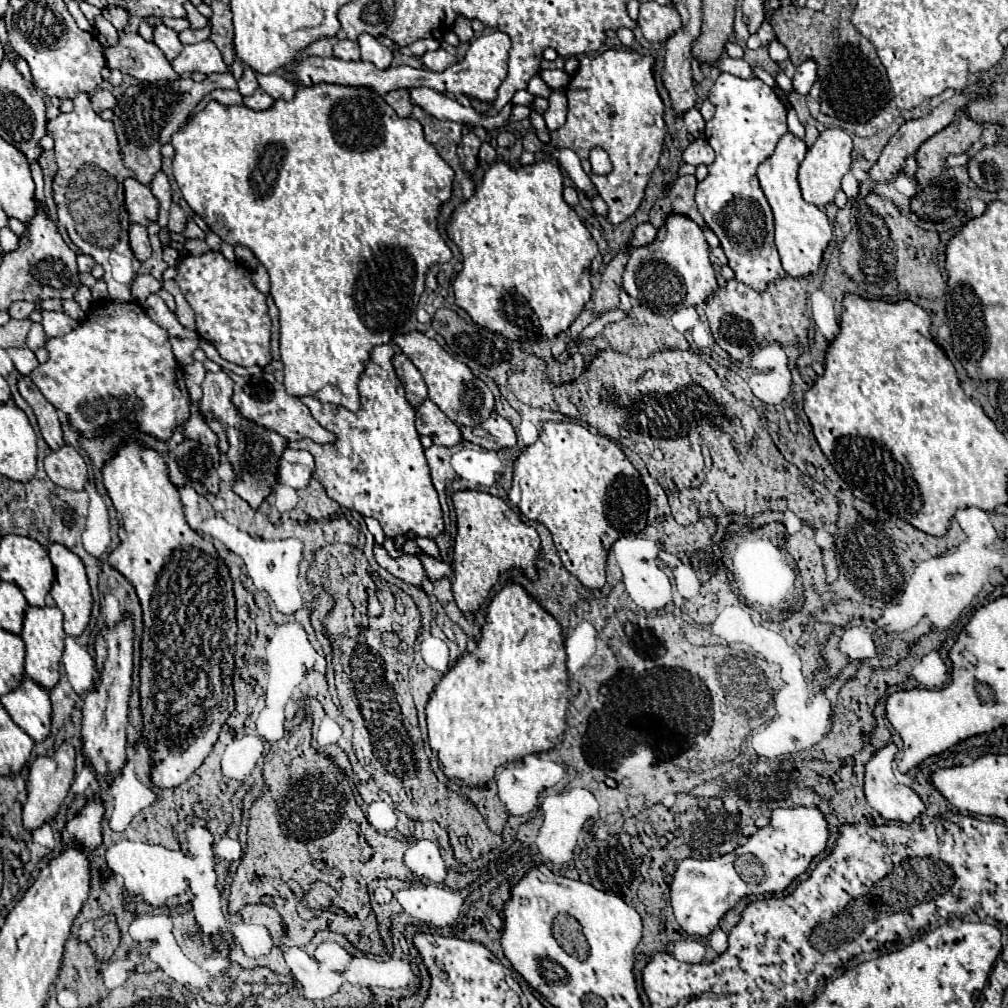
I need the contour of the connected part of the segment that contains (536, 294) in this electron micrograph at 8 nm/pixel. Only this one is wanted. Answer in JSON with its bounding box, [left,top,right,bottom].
[446,160,598,340]

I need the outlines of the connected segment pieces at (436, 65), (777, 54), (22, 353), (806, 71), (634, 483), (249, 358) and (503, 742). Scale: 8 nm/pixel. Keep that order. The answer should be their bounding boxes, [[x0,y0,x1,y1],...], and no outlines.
[[420,48,454,72],[768,40,790,62],[8,346,38,374],[792,60,816,96],[510,422,648,588],[176,250,272,366],[426,582,568,784]]

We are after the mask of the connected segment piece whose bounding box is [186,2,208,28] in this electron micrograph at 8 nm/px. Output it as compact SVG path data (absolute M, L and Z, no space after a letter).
M186 2L186 12L188 12L188 20L190 20L190 24L192 24L192 28L204 28L206 24L208 24L208 20L190 4L190 2Z

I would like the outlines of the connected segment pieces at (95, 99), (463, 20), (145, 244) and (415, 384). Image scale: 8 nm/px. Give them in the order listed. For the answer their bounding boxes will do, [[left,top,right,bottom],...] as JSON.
[[90,90,116,114],[454,16,474,44],[128,224,152,262],[394,352,428,408]]

